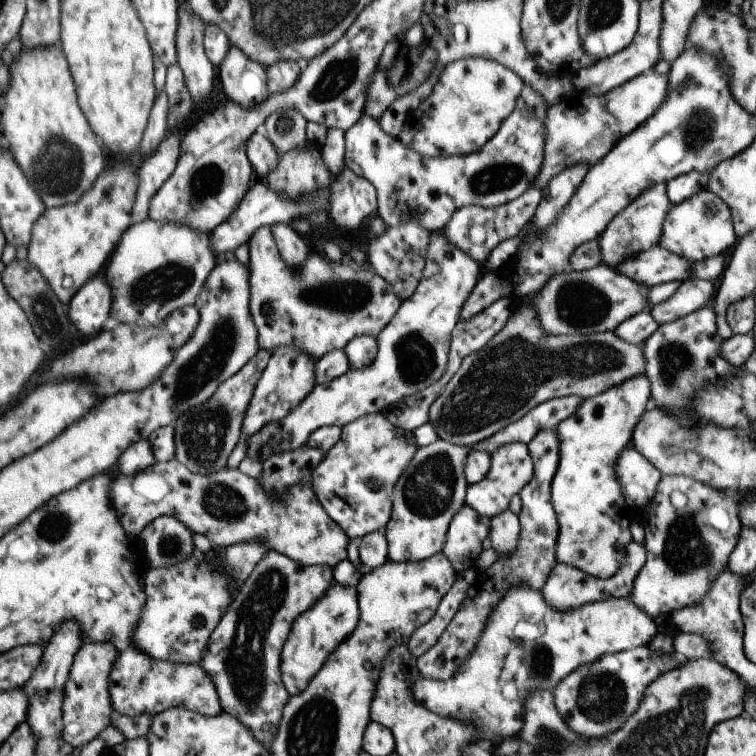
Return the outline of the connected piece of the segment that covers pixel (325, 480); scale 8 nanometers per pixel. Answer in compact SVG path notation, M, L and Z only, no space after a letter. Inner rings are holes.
M381 413L368 414L341 427L341 438L317 464L309 483L323 510L345 532L347 538L361 538L371 532L384 534L392 507L393 487L416 450L417 444L411 431L396 427L393 421L381 416Z

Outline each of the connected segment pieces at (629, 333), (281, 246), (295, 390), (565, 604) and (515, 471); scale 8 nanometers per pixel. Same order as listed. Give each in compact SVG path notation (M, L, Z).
M645 308L617 324L613 332L619 340L641 346L657 330L657 326L649 309Z
M289 223L272 224L270 228L281 260L291 268L301 266L308 254L300 234Z
M295 346L274 347L271 358L267 361L258 382L255 382L251 400L241 420L240 431L245 437L259 432L269 422L280 421L287 413L300 404L301 400L313 390L315 378L313 378L314 360L305 352L297 350Z
M631 541L625 546L625 558L623 558L621 566L609 578L595 578L578 568L556 563L551 569L549 576L547 576L545 584L540 588L541 596L543 596L545 604L549 608L557 610L557 612L569 612L569 610L575 610L575 608L579 608L583 604L601 602L610 598L629 598L631 596L633 579L637 576L638 570L641 570L644 560L645 552L642 544Z
M511 442L503 444L497 450L489 452L489 470L483 480L475 484L467 485L464 496L464 504L471 507L477 514L487 518L493 518L508 509L511 497L529 482L532 476L532 460L526 444Z

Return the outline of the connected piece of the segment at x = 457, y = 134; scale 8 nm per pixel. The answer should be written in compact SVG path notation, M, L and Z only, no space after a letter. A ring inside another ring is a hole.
M461 58L444 65L439 71L429 96L414 111L405 115L397 138L403 142L403 146L424 157L463 156L478 151L515 108L515 100L523 88L522 80L505 66L483 58Z

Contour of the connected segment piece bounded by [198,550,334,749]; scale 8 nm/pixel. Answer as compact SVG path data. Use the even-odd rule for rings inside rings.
M268 550L235 590L227 612L209 634L198 665L213 683L219 706L268 749L277 732L281 710L289 698L280 679L280 650L293 620L309 610L331 586L332 568L301 566Z

